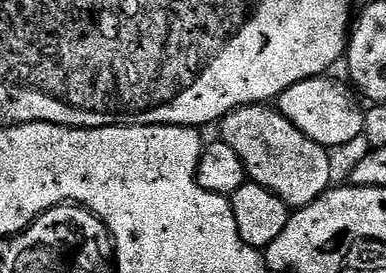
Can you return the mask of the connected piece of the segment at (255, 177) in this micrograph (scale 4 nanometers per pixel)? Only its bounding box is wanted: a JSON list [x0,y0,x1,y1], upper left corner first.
[220,103,332,210]

